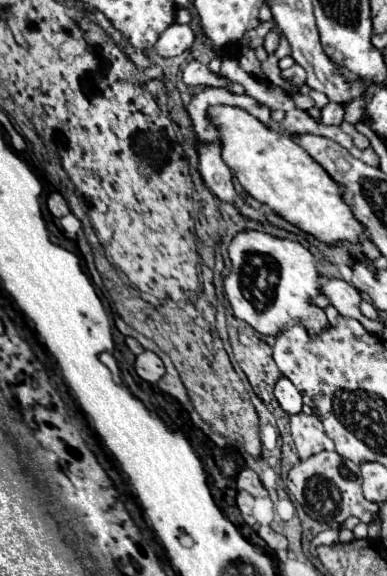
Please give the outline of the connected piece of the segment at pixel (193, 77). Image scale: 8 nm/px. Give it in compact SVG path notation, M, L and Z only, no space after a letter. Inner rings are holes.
M196 59L188 63L188 67L184 69L182 77L184 77L184 83L186 83L186 85L192 85L192 87L196 87L196 85L206 85L206 87L226 87L228 91L244 93L244 89L242 89L240 85L230 83L228 79L214 75L214 73L208 69L206 63L196 61Z

